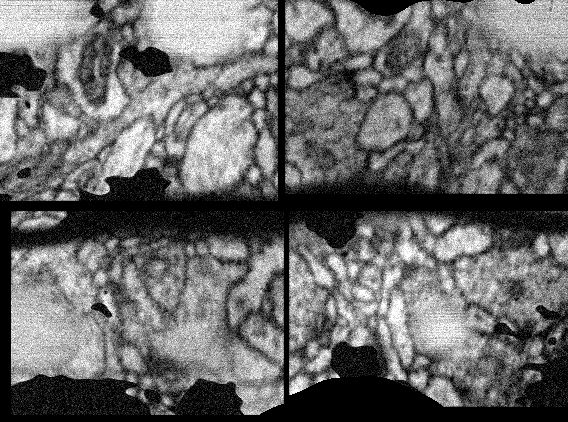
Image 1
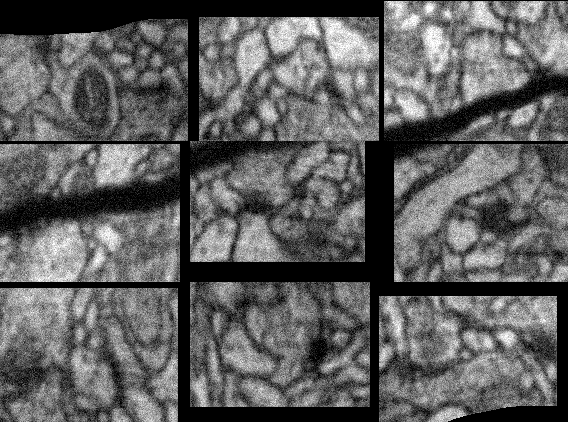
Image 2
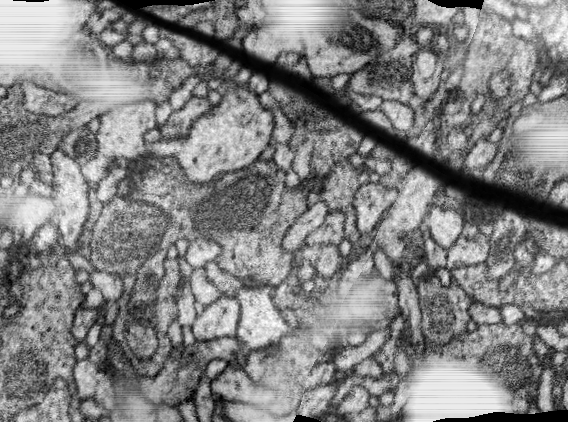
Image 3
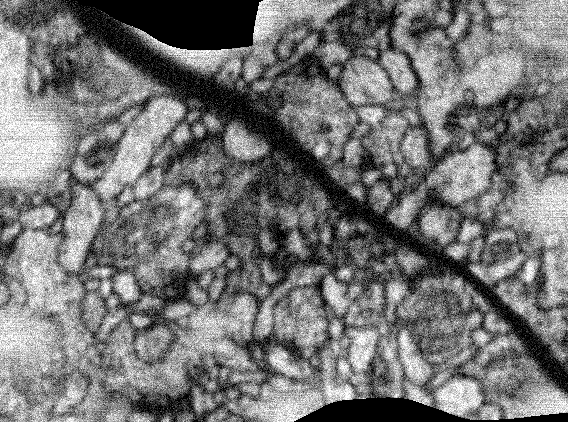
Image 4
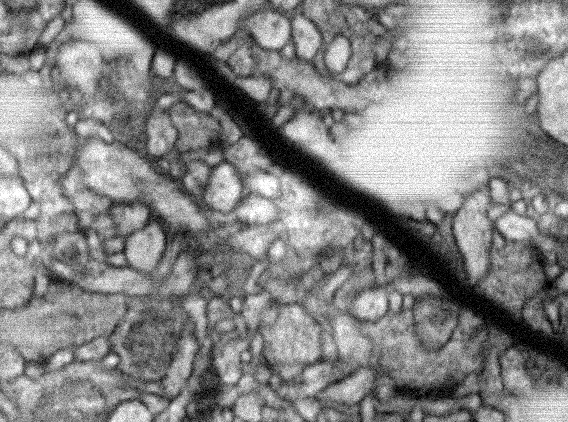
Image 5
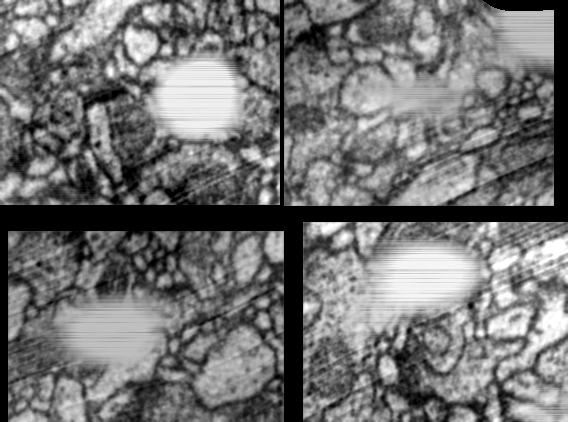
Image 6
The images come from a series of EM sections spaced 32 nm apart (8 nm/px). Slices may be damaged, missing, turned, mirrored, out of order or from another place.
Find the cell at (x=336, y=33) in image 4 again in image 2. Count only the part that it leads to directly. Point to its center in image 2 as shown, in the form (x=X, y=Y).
(x=401, y=56)

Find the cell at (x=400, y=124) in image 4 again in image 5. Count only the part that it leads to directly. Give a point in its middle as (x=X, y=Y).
(x=197, y=131)

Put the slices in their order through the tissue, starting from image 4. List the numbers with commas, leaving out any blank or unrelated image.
4, 5, 1, 6, 3, 2

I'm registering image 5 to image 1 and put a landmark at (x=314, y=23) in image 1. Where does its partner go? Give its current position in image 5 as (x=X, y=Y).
(x=257, y=30)

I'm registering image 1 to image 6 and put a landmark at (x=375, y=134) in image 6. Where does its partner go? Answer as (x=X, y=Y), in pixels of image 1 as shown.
(x=387, y=171)

